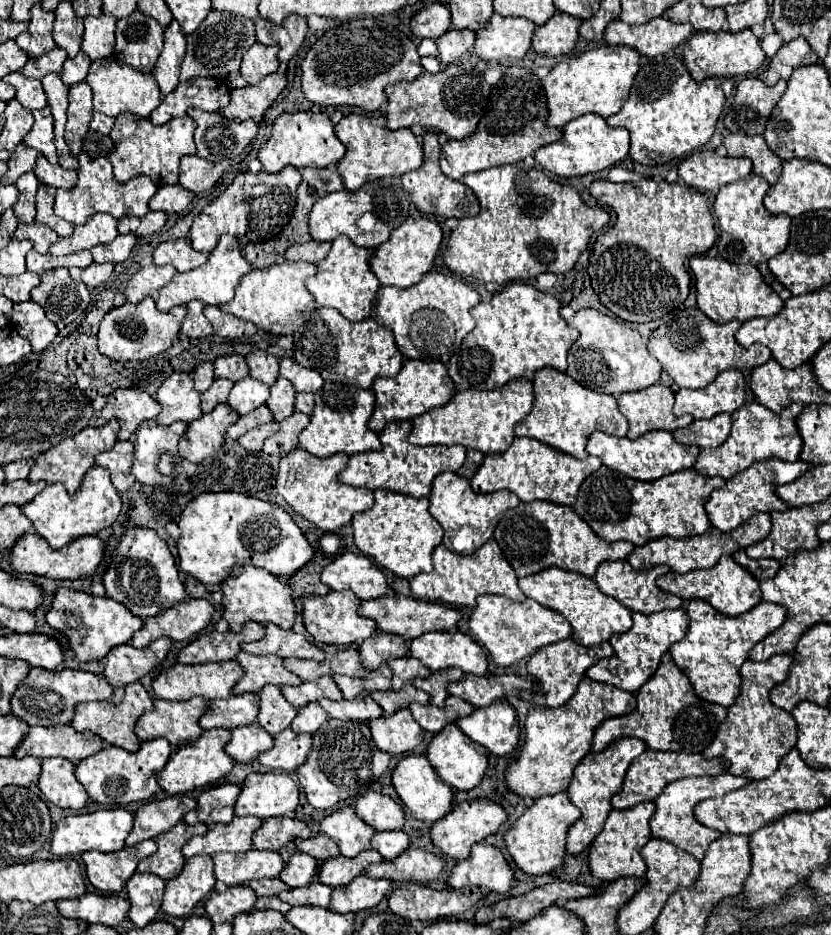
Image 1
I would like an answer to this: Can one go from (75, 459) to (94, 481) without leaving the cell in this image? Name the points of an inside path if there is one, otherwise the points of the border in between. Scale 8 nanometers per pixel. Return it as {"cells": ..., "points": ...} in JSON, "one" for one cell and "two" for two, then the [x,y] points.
{"cells":"two","points":[[47,484],[63,483],[70,492],[70,495],[73,495],[80,488],[86,473],[95,464]]}

